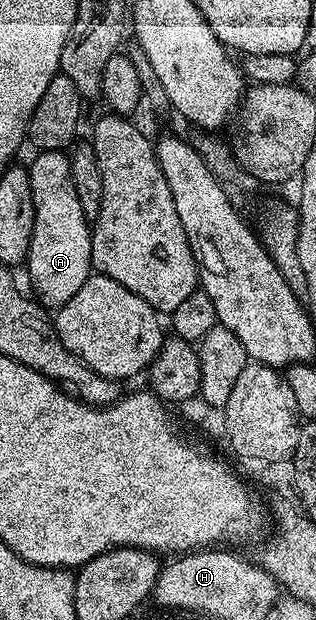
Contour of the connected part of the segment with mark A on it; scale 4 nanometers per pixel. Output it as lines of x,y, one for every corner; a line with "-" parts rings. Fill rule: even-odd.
37,151
27,165
30,194
34,194
34,234
26,261
35,299
45,309
61,308
93,275
92,229
70,178
70,159
64,152
-
36,291
36,292
35,292

